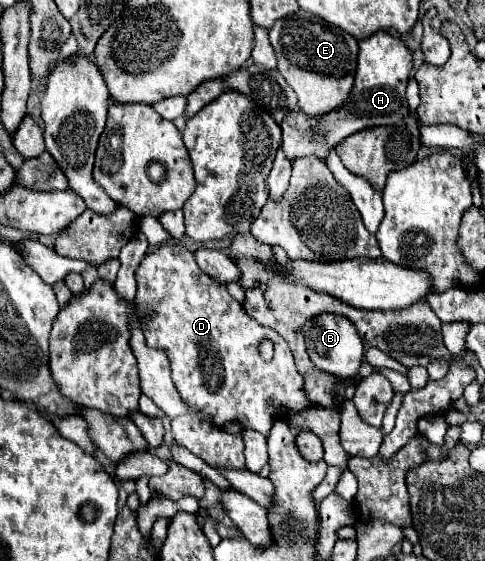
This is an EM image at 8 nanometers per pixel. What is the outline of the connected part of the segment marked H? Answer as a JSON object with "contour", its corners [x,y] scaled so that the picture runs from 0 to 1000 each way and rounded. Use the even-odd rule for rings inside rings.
{"contour":[[[781,55],[777,62],[740,73],[732,148],[728,148],[728,162],[720,166],[720,176],[699,191],[699,198],[678,198],[678,205],[654,205],[654,212],[629,205],[625,198],[600,198],[596,205],[588,205],[588,212],[579,216],[579,234],[584,234],[579,266],[588,280],[600,291],[604,283],[629,276],[670,287],[678,269],[711,244],[761,226],[810,223],[827,216],[843,201],[839,176],[835,176],[835,152],[847,134],[847,119],[852,119],[847,94],[827,70],[814,70],[802,59]]]}

